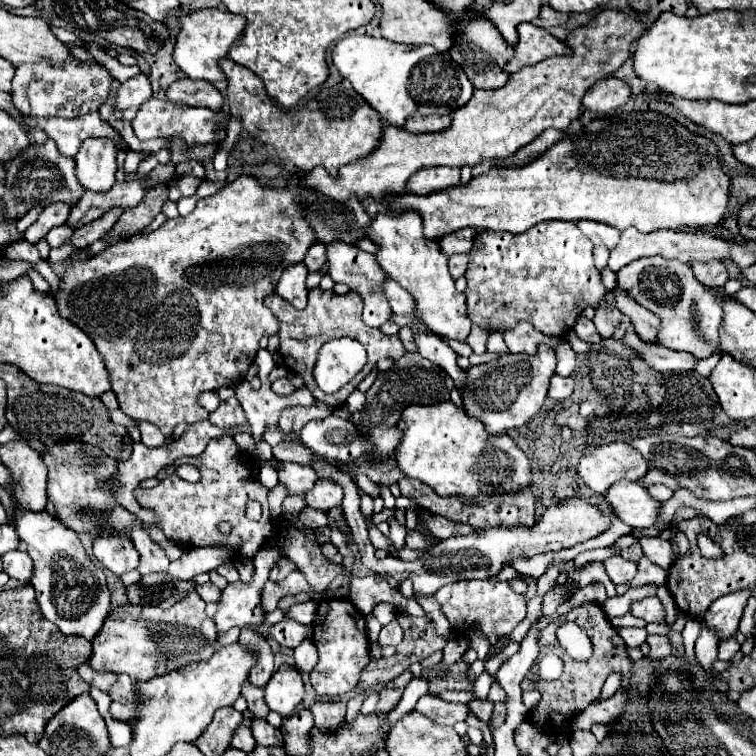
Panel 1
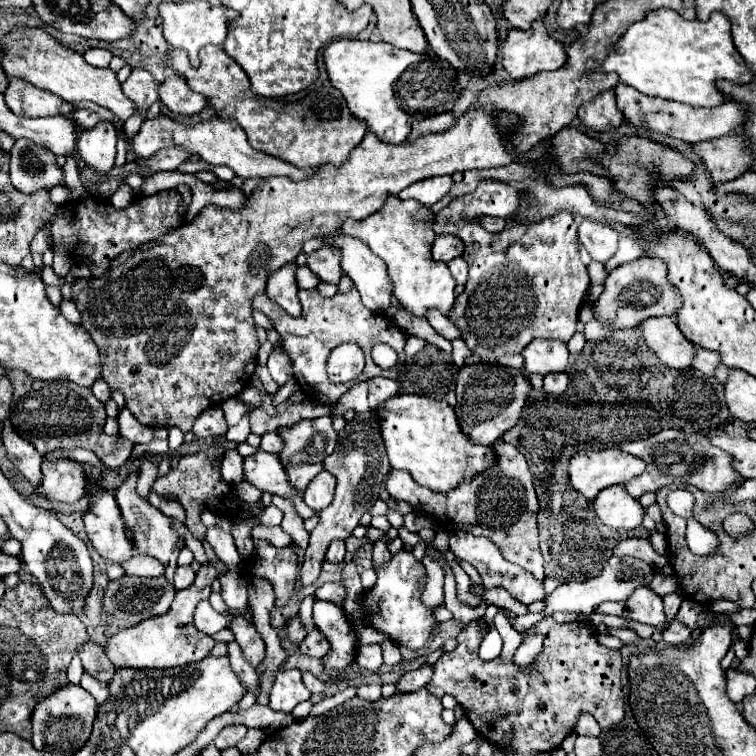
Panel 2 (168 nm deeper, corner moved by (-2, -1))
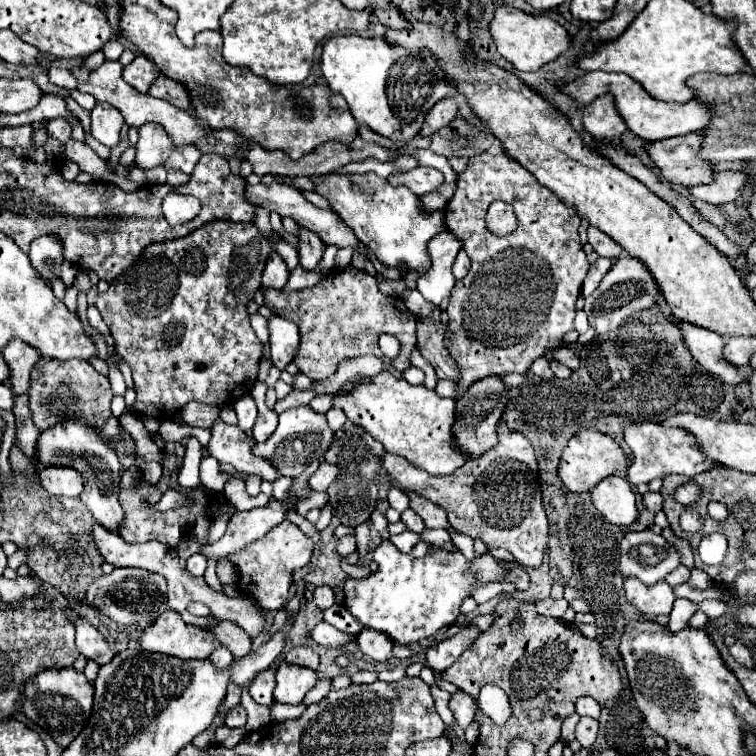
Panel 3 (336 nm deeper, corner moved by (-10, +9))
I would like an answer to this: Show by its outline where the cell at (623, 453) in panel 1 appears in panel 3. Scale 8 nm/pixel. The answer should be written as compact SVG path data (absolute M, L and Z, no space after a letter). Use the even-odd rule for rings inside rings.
M579 430L563 450L561 464L559 464L559 478L571 492L589 492L603 478L615 472L625 472L629 464L631 462L627 460L623 448L611 436L601 434L597 430Z

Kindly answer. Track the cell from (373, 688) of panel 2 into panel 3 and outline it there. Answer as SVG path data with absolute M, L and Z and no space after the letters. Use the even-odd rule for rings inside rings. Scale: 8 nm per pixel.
M397 666L395 670L383 670L383 672L377 674L377 678L383 680L383 682L397 682L403 676L405 676L405 668L401 668L401 666Z

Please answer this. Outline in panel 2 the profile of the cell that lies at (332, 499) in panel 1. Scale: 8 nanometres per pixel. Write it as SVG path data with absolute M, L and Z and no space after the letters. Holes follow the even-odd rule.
M319 472L309 482L303 500L305 500L305 504L309 508L323 510L323 508L327 508L327 504L331 504L333 494L335 494L335 478L331 474L327 474L327 472Z

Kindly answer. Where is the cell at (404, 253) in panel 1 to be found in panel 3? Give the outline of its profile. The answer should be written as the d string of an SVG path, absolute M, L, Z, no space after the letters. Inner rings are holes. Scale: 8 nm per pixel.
M375 172L369 174L327 174L327 176L315 176L317 182L315 192L325 196L331 204L331 208L351 226L357 234L357 238L375 254L375 258L391 268L399 268L399 264L405 264L409 272L417 272L423 276L431 268L431 258L427 254L427 242L439 234L439 230L445 230L443 226L443 212L433 210L425 212L421 206L419 196L411 194L411 190L399 186L391 186L385 178L377 176ZM351 176L367 176L365 184L359 192L351 190Z

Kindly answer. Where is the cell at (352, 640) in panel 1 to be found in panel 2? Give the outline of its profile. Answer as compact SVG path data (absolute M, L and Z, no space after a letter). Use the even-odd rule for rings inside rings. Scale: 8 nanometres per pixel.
M317 600L313 606L313 622L331 644L331 652L323 658L325 670L341 672L353 662L357 650L355 632L349 626L343 610L331 602Z

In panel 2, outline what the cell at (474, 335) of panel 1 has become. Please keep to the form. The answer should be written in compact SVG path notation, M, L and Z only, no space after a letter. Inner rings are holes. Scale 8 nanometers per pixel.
M435 308L427 310L425 318L427 318L427 322L431 324L431 328L433 328L439 336L443 336L443 338L447 338L447 340L459 338L459 330L457 330L457 328L439 312L439 310L435 310Z

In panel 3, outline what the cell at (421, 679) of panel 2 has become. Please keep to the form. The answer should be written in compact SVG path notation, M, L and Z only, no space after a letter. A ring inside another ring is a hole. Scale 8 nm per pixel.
M461 628L453 638L447 638L443 642L437 642L427 650L427 666L433 672L443 672L449 668L467 648L469 644L479 636L477 628Z

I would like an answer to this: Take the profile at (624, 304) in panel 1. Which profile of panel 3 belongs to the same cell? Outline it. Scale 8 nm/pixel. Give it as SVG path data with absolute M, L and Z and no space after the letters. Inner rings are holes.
M673 314L667 316L669 322L673 322L681 334L683 334L683 340L691 352L691 356L705 368L709 370L711 374L717 374L721 376L725 382L729 384L739 384L739 382L745 382L743 376L739 376L737 368L727 364L723 360L723 346L725 346L725 338L719 336L719 334L711 334L709 330L703 330L699 326L691 326L687 322L681 322L677 320Z

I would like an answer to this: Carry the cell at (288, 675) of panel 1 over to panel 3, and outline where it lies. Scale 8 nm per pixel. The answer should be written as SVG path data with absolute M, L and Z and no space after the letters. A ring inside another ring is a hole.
M281 662L277 672L277 686L275 686L275 700L283 704L299 704L303 696L317 684L315 670L303 668L297 664Z

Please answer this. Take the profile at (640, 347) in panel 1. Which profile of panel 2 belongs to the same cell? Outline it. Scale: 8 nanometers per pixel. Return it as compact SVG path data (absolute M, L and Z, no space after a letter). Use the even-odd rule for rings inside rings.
M699 348L693 366L707 376L715 376L715 370L721 366L721 356L719 356L719 352L707 352L707 350Z

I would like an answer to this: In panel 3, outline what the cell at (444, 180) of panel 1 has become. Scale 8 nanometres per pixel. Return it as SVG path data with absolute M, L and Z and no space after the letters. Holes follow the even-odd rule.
M417 166L409 172L403 172L403 174L391 174L387 180L393 186L407 186L413 194L425 196L443 184L443 174L437 168Z

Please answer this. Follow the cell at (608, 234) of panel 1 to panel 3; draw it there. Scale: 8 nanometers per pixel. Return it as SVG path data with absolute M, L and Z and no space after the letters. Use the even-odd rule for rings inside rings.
M589 226L589 244L599 256L605 256L605 258L617 258L623 252L623 248L613 238L603 234L595 226Z

